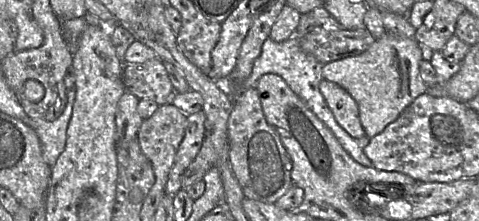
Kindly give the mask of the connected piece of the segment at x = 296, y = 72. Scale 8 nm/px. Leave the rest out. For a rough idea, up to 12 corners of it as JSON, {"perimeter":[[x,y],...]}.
{"perimeter":[[300,37],[268,38],[246,89],[267,73],[290,89],[359,164],[370,138],[351,137],[335,120],[319,85],[322,67]]}

